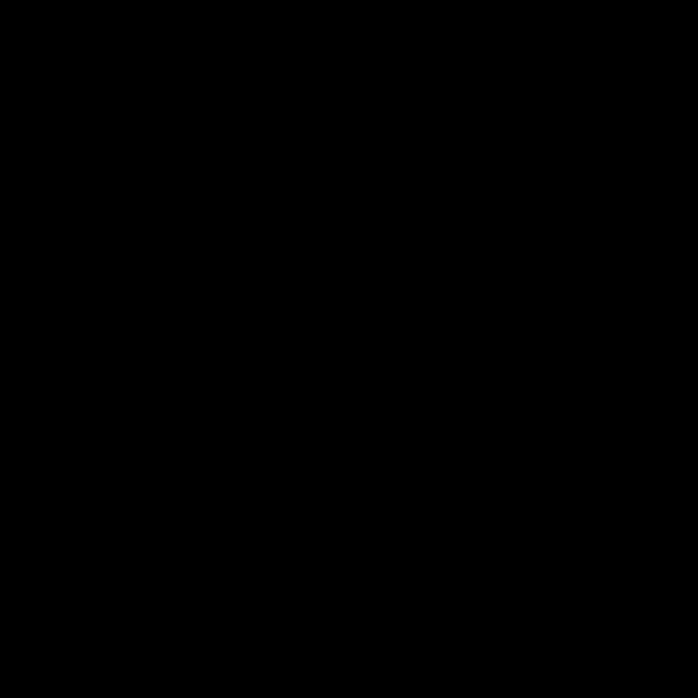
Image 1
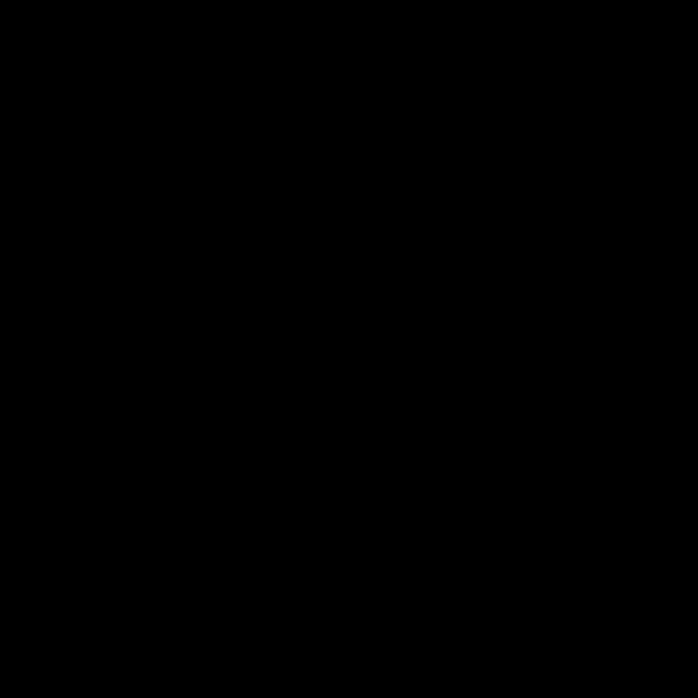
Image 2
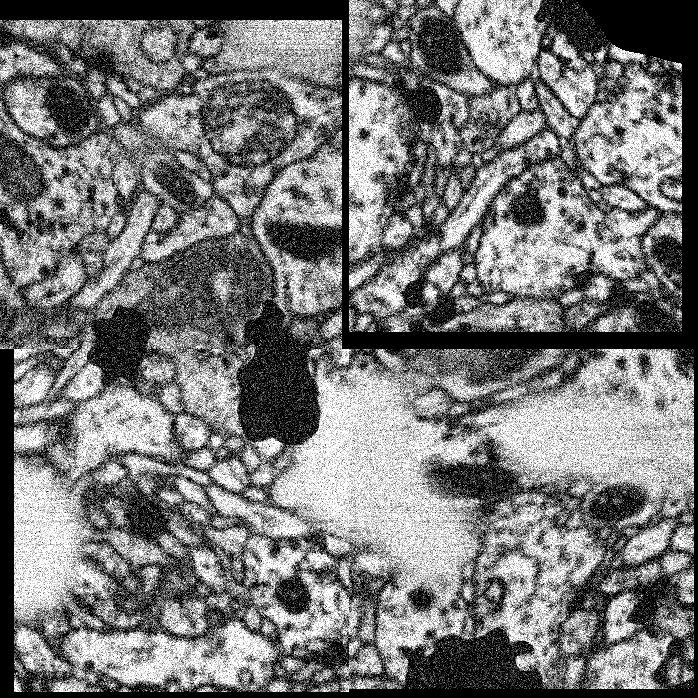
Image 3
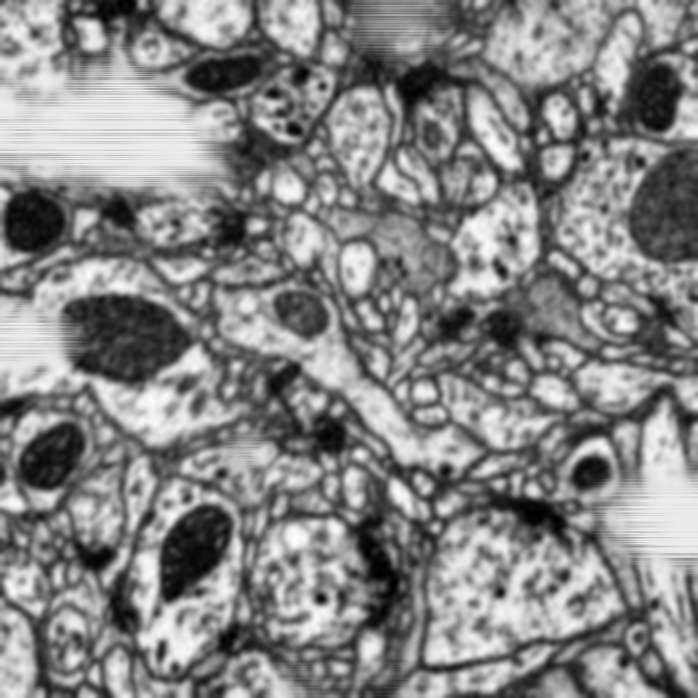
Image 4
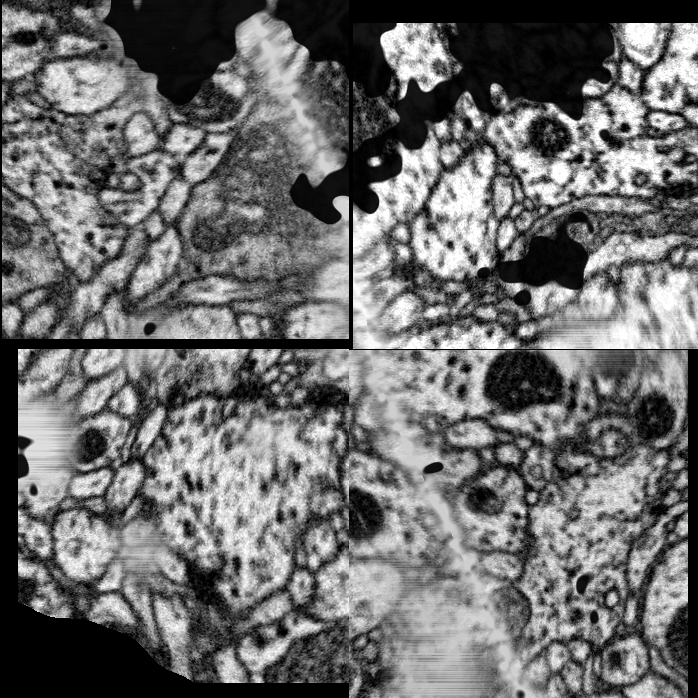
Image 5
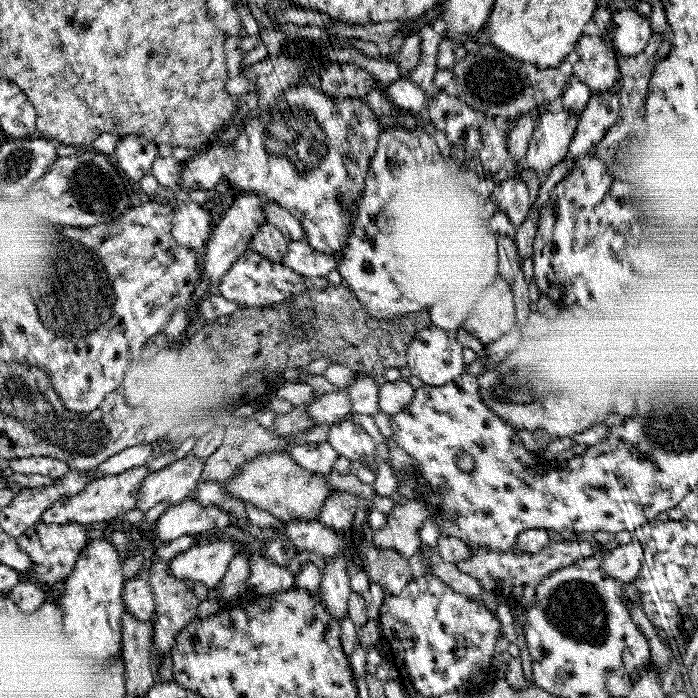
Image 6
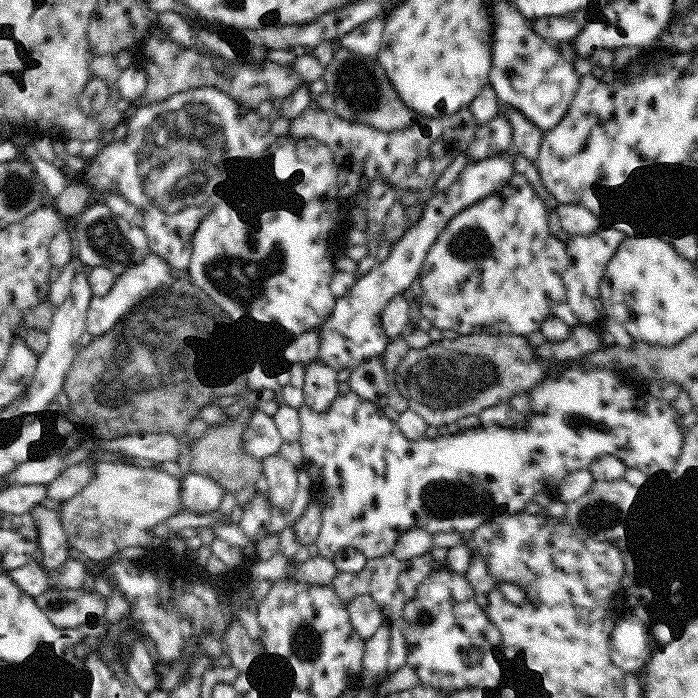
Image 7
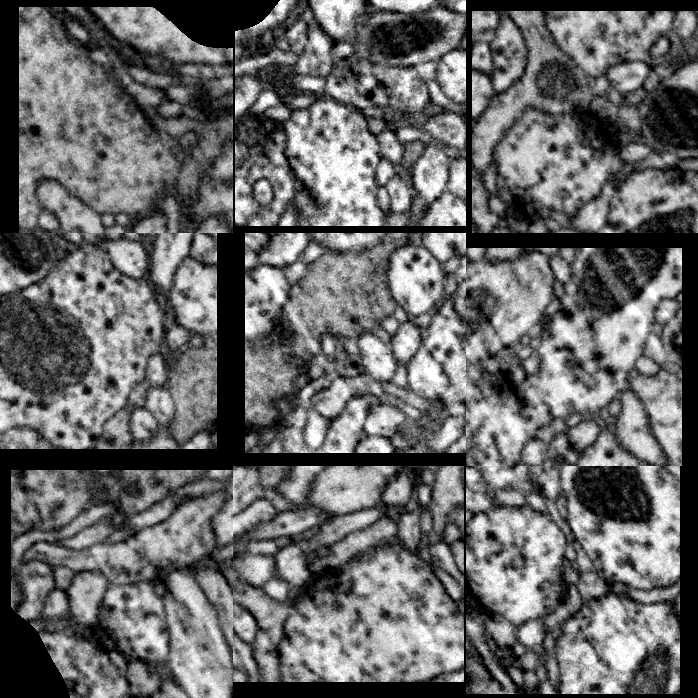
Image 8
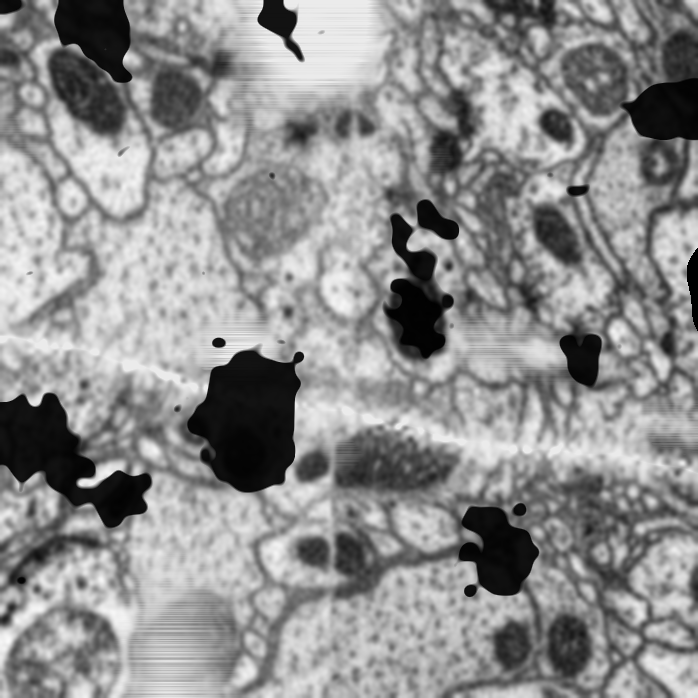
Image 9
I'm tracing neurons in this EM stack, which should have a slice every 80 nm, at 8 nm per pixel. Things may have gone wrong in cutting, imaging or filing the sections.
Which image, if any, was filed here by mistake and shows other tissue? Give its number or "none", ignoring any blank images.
9

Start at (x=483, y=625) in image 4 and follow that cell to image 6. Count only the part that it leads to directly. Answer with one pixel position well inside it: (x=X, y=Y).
(x=281, y=657)

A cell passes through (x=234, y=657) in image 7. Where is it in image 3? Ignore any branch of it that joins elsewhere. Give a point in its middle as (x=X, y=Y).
(x=209, y=568)

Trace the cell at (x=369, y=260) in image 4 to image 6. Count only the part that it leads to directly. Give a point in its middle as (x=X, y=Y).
(x=436, y=360)

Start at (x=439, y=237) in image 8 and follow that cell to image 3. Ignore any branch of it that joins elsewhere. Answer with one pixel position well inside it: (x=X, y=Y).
(x=442, y=278)

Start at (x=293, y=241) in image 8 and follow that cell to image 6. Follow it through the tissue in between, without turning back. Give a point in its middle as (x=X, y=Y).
(x=300, y=258)

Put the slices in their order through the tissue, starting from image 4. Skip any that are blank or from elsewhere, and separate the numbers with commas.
4, 8, 6, 3, 7, 5

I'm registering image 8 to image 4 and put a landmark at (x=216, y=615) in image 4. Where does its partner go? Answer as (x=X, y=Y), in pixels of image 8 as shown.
(x=609, y=559)

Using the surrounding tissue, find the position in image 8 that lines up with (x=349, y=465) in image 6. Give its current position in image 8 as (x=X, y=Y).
(x=400, y=446)

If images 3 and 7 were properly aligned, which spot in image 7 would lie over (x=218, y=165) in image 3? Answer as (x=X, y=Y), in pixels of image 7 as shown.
(x=155, y=214)

